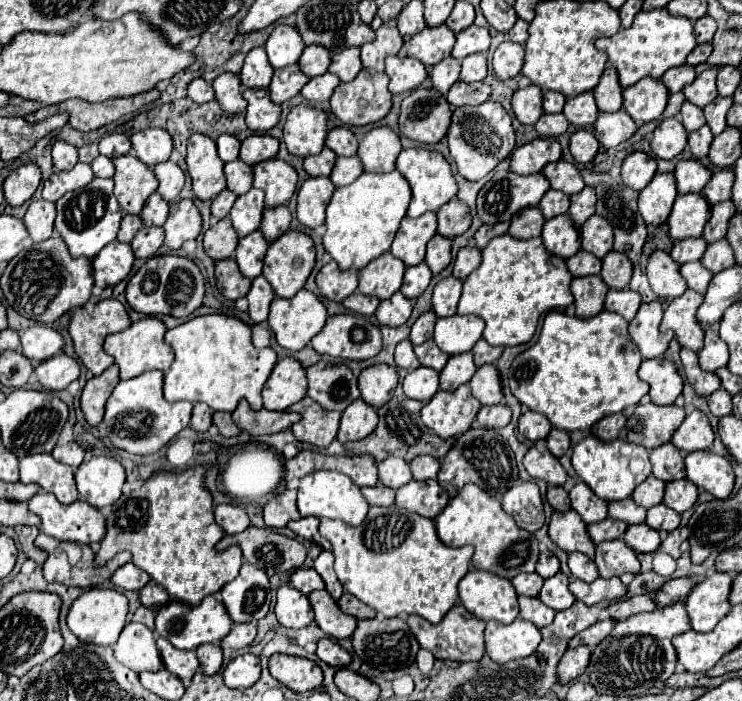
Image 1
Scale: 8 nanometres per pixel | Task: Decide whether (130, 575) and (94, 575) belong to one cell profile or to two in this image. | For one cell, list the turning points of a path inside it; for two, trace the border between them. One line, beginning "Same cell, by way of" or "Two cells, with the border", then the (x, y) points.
Two cells, with the border (109, 584), (114, 572), (118, 568), (133, 561)

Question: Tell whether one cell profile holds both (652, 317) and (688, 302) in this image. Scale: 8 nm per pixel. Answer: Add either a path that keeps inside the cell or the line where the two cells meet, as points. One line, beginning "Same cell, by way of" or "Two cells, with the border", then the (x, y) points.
Two cells, with the border (664, 305), (661, 329), (670, 329), (671, 331), (673, 331), (673, 333), (675, 334), (675, 339)

